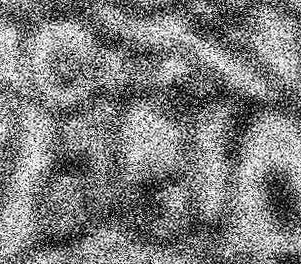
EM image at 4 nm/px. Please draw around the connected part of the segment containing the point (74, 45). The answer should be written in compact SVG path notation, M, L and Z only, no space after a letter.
M40 17L32 25L36 26L26 31L23 51L32 91L48 106L70 112L88 101L91 89L96 89L101 42L95 39L96 31L81 19L59 17Z

